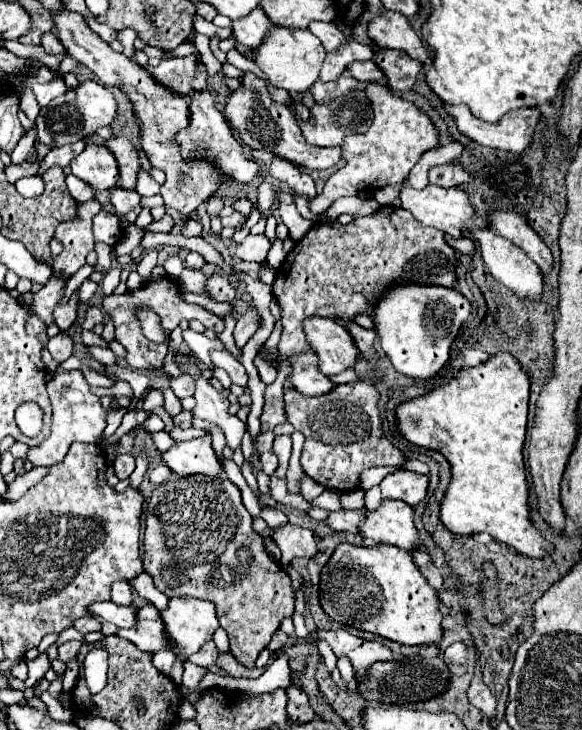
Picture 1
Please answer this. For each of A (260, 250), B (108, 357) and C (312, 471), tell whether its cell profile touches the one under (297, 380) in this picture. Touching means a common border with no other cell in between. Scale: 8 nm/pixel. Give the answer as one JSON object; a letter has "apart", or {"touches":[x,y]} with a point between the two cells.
{"A":"apart","B":"apart","C":{"touches":[297,390]}}

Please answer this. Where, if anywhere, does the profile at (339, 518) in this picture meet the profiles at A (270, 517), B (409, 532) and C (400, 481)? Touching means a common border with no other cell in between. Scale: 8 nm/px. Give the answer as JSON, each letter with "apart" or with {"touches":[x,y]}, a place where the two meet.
{"A":"apart","B":{"touches":[361,524]},"C":"apart"}

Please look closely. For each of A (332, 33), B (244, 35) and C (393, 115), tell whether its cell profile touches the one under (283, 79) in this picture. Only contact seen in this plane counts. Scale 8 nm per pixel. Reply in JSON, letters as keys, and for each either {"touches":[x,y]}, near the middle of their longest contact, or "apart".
{"A":{"touches":[318,39]},"B":{"touches":[264,38]},"C":"apart"}

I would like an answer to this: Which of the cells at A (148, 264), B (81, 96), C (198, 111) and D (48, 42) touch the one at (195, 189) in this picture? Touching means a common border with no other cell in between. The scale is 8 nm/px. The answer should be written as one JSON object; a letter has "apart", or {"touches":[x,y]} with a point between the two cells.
{"A":"apart","B":{"touches":[102,83]},"C":{"touches":[195,157]},"D":{"touches":[60,42]}}

